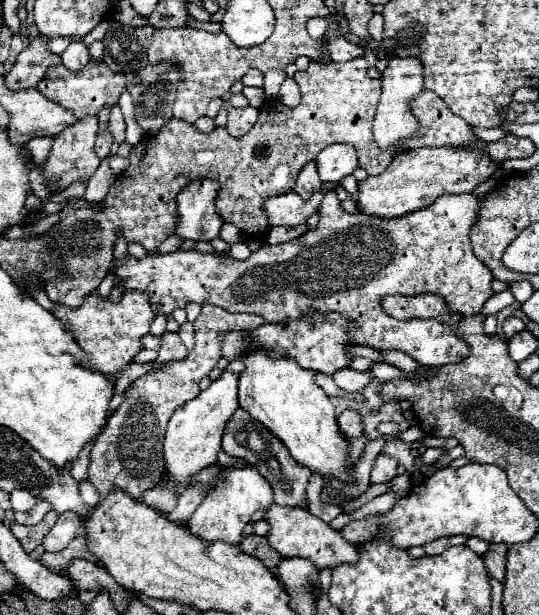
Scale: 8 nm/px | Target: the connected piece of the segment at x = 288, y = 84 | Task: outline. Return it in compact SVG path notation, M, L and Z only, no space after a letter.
M287 77L287 79L283 81L281 91L279 91L279 101L281 101L283 105L287 105L287 107L299 105L299 101L301 101L301 91L299 91L299 85L295 83L295 79Z

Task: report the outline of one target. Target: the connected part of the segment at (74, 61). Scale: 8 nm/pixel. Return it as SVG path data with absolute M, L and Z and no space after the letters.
M73 41L63 53L61 53L61 59L63 59L63 65L71 71L79 71L83 69L89 61L91 61L91 55L89 55L89 49L85 43L81 41Z

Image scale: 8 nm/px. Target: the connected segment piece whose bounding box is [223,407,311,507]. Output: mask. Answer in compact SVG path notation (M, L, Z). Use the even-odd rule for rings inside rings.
M241 407L233 413L233 417L229 419L229 425L225 427L223 451L227 455L241 457L241 459L253 463L255 469L275 489L277 505L299 507L305 503L305 487L307 487L307 479L311 477L309 469L305 469L305 465L297 465L297 461L293 461L293 457L289 457L289 449L285 449L285 445L281 445L281 441L277 441L277 437L273 437L273 433L269 433L269 429L265 429L259 421L253 421L253 417L249 417L249 413L245 413L245 409L241 409Z

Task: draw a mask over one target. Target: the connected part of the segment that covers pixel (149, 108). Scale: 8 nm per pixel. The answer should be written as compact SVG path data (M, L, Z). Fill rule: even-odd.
M161 61L161 65L145 65L139 71L127 73L127 91L133 97L135 103L135 117L137 123L143 127L145 133L157 133L167 119L173 117L171 113L171 105L175 101L177 95L177 83L181 79L181 69L177 69L177 65L173 65L171 61Z

